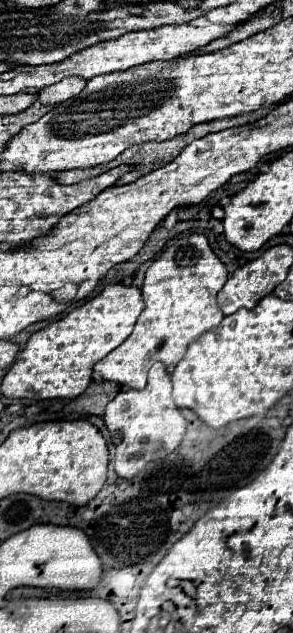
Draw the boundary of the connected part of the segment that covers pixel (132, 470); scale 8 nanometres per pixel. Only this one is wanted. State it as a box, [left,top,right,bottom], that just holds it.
[104,362,186,478]

